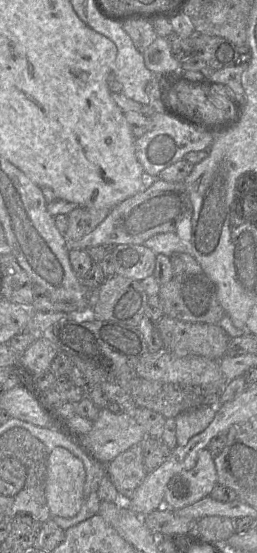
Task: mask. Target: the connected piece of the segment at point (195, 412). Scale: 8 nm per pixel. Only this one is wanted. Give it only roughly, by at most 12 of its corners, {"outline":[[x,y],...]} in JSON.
{"outline":[[216,405],[187,410],[175,418],[177,446],[204,431]]}

